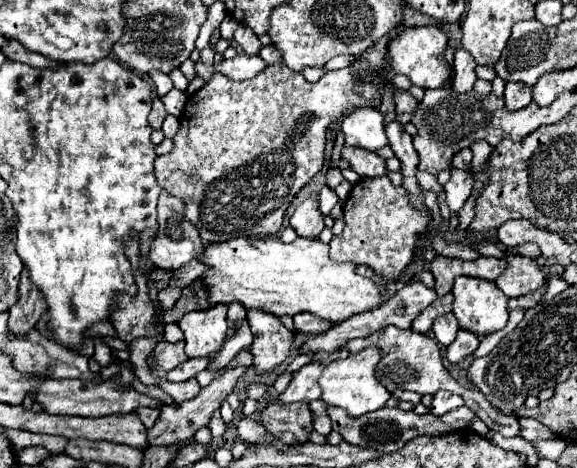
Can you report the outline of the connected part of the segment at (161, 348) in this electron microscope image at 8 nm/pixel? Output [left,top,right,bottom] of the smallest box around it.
[149,340,189,380]

